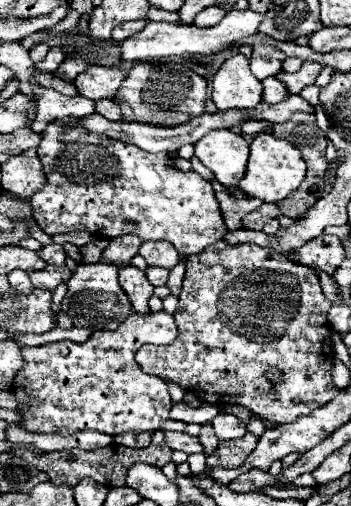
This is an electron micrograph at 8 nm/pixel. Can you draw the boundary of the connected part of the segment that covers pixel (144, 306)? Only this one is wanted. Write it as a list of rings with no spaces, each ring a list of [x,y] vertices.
[[[122,266],[120,268],[120,278],[118,278],[122,290],[126,292],[126,296],[130,298],[132,310],[136,314],[150,314],[148,308],[148,300],[152,296],[154,286],[148,282],[144,270],[134,268],[134,266]]]

